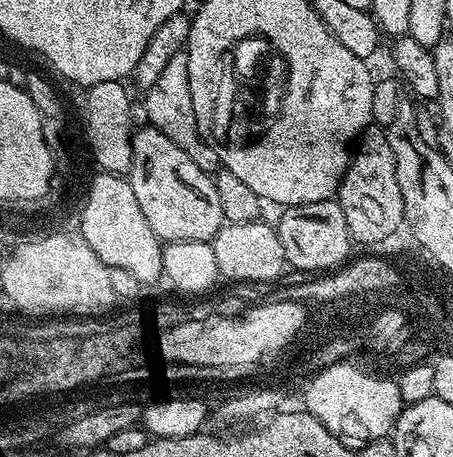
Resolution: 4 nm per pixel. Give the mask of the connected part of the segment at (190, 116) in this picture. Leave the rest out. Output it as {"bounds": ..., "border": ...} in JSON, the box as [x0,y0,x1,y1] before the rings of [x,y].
{"bounds":[142,51,218,173],"border":[[[187,51],[174,54],[170,58],[170,63],[162,70],[158,82],[150,86],[143,93],[142,101],[146,106],[149,115],[149,125],[162,130],[178,150],[190,154],[194,162],[203,172],[215,173],[218,168],[218,159],[214,149],[203,140],[202,134],[198,130],[198,120],[194,114],[194,98],[190,98],[190,70],[188,69]]]}

